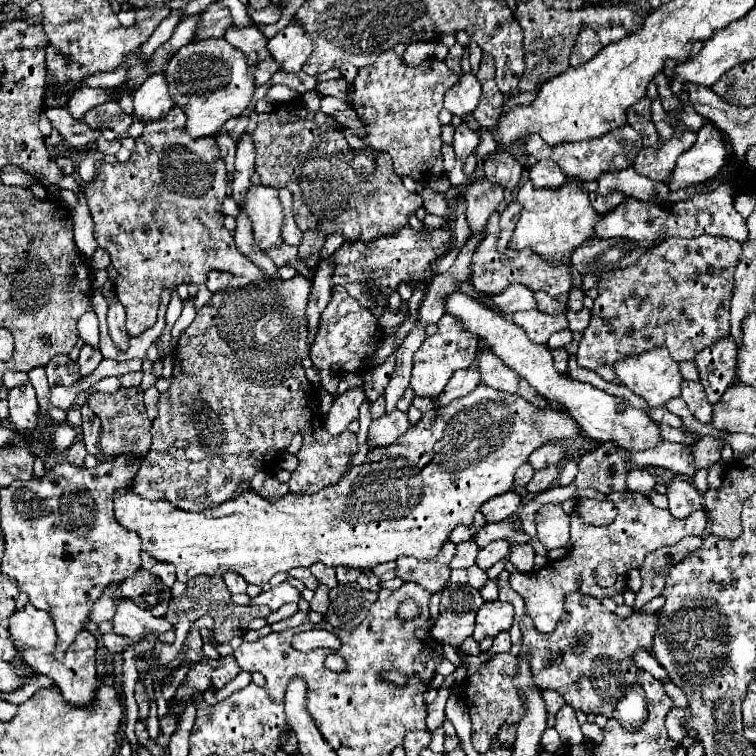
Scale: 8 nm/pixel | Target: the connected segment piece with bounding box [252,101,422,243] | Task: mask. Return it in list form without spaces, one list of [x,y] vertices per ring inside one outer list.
[[[290,101],[278,105],[264,123],[258,123],[252,139],[256,145],[256,173],[260,175],[262,185],[266,187],[286,187],[294,195],[294,219],[300,231],[314,231],[330,237],[332,233],[340,233],[348,239],[348,243],[356,241],[374,241],[384,235],[398,233],[408,219],[416,215],[416,209],[422,207],[422,197],[418,193],[406,191],[402,179],[392,169],[392,159],[386,151],[378,153],[376,171],[370,179],[362,179],[350,167],[352,149],[348,147],[344,135],[338,131],[338,121],[322,111],[308,111],[300,105],[300,101]]]

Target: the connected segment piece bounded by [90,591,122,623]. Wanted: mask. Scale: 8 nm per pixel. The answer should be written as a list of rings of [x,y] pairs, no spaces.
[[[114,593],[112,597],[102,597],[98,599],[94,605],[92,605],[92,611],[90,611],[90,617],[94,623],[102,623],[102,621],[110,621],[114,617],[114,597],[122,597],[122,593]]]

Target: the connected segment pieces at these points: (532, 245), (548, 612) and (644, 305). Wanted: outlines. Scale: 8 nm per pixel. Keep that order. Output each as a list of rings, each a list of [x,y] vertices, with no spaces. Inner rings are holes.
[[[526,181],[516,201],[522,205],[520,221],[512,233],[512,239],[508,243],[510,249],[534,249],[542,257],[548,257],[552,261],[560,261],[566,253],[570,255],[578,245],[582,245],[588,237],[596,237],[594,225],[598,223],[600,215],[592,209],[588,201],[588,193],[580,189],[580,181],[570,181],[560,189],[534,189],[530,181]]]
[[[586,489],[580,495],[594,497],[594,499],[610,499],[618,509],[616,519],[606,527],[596,527],[596,525],[584,523],[580,519],[580,515],[574,511],[570,515],[572,517],[570,519],[572,549],[568,551],[568,555],[558,561],[550,561],[542,569],[510,575],[512,589],[522,595],[522,599],[526,603],[526,611],[532,617],[532,621],[540,633],[552,633],[558,627],[560,617],[564,613],[566,595],[578,591],[578,593],[590,593],[592,597],[600,599],[600,597],[612,597],[616,593],[622,593],[626,589],[626,573],[634,567],[640,567],[644,557],[650,551],[660,549],[664,545],[676,545],[686,535],[704,535],[704,529],[706,529],[704,511],[694,511],[686,519],[676,519],[670,515],[668,509],[654,507],[650,503],[650,499],[640,493],[626,491],[626,493],[614,493],[614,495],[600,495],[596,491]],[[602,561],[614,563],[616,571],[618,571],[616,583],[606,589],[602,589],[594,577],[594,571],[596,571],[598,563],[602,563]]]
[[[694,237],[694,239],[664,239],[662,247],[642,255],[626,269],[614,269],[598,279],[598,297],[588,327],[576,353],[576,363],[584,369],[596,371],[602,379],[614,381],[614,361],[626,355],[638,355],[654,347],[666,347],[674,361],[692,361],[698,351],[712,345],[730,333],[730,297],[734,287],[734,269],[740,257],[740,243],[726,237]]]

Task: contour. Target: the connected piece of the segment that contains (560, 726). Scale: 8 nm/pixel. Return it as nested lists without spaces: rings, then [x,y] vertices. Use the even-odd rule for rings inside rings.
[[[564,705],[558,713],[556,713],[556,731],[562,739],[564,745],[572,747],[572,745],[580,745],[584,735],[580,731],[580,725],[578,725],[578,719],[576,719],[576,713],[570,705]]]

